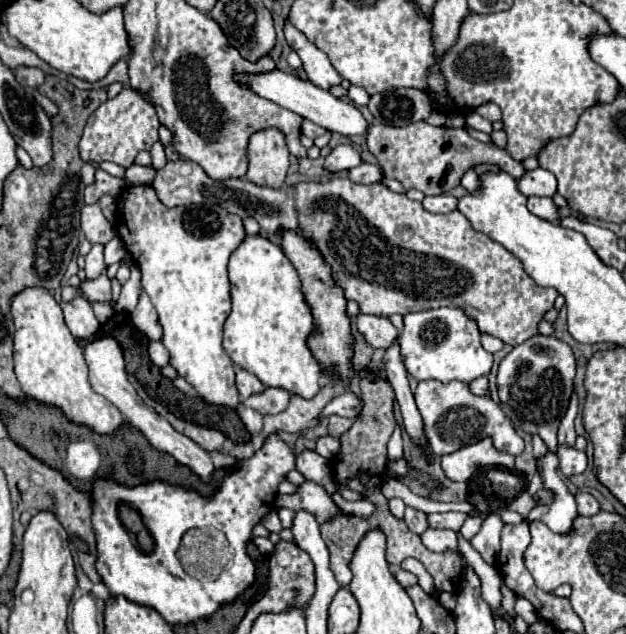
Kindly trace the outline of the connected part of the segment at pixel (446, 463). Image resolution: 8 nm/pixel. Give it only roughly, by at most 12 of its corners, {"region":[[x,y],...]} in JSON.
{"region":[[490,438],[442,456],[448,480],[466,482],[482,466],[514,470]]}

